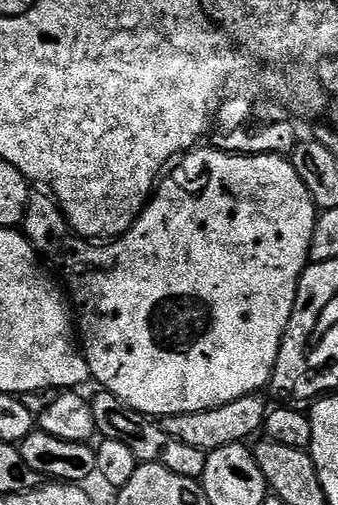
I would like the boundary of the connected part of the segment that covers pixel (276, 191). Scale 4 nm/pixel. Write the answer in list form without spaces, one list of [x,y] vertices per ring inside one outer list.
[[[221,147],[202,148],[191,149],[159,180],[154,196],[146,204],[142,214],[134,220],[133,227],[123,237],[111,240],[109,243],[95,243],[93,240],[79,237],[66,222],[58,202],[46,191],[31,192],[30,202],[26,208],[26,218],[20,226],[21,232],[26,234],[26,238],[39,254],[51,266],[54,264],[58,268],[57,276],[63,282],[66,280],[70,284],[68,297],[76,314],[76,333],[80,338],[82,356],[86,358],[91,378],[95,382],[98,380],[102,384],[99,386],[105,392],[116,395],[116,399],[120,399],[137,413],[143,413],[144,416],[155,419],[208,411],[212,407],[224,407],[224,403],[232,403],[232,399],[240,399],[244,395],[257,393],[269,386],[270,376],[276,367],[276,355],[280,351],[280,343],[284,339],[288,319],[292,315],[292,303],[296,303],[296,287],[300,283],[300,275],[310,261],[312,231],[316,227],[320,212],[318,206],[314,204],[308,187],[304,187],[304,179],[300,179],[293,160],[289,156],[265,151],[239,155],[227,153]]]

